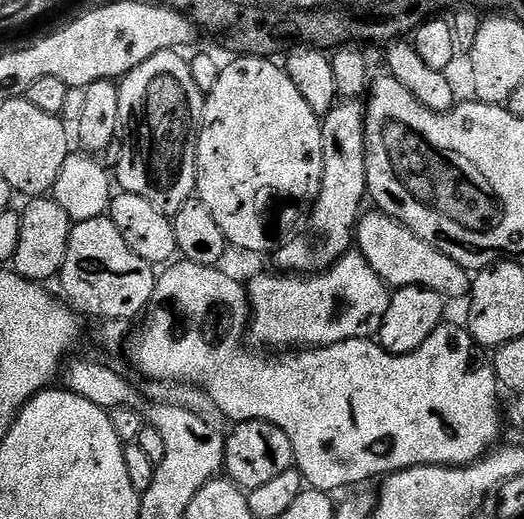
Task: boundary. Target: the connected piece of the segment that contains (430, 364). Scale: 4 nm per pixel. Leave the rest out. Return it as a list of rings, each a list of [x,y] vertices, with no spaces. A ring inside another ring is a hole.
[[[176,260],[168,264],[158,274],[155,283],[155,294],[151,297],[149,313],[152,313],[157,320],[171,321],[176,317],[183,325],[147,325],[139,333],[135,341],[135,361],[139,369],[147,377],[155,381],[176,381],[177,384],[187,384],[187,387],[194,387],[196,390],[206,393],[208,402],[216,405],[231,423],[240,421],[264,421],[273,423],[273,427],[281,427],[285,435],[289,435],[289,443],[293,443],[293,455],[295,456],[294,468],[303,475],[304,482],[312,489],[324,491],[336,491],[343,489],[346,485],[359,485],[370,477],[382,479],[389,473],[396,473],[409,467],[418,465],[473,465],[476,461],[487,456],[489,450],[496,444],[499,437],[499,393],[501,386],[495,378],[495,366],[483,361],[475,361],[477,346],[471,334],[467,332],[462,324],[450,325],[444,323],[417,347],[417,351],[406,353],[400,357],[394,355],[378,355],[379,357],[367,357],[368,338],[358,337],[341,343],[324,345],[322,347],[307,347],[302,351],[287,351],[282,355],[271,355],[266,357],[263,353],[250,353],[243,346],[245,341],[245,322],[249,317],[249,302],[244,282],[234,281],[227,273],[222,273],[222,268],[214,265],[202,265],[192,261]]]

